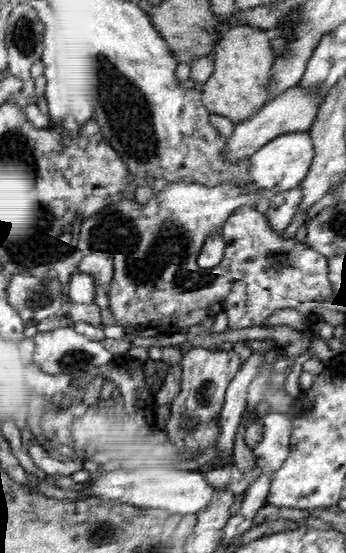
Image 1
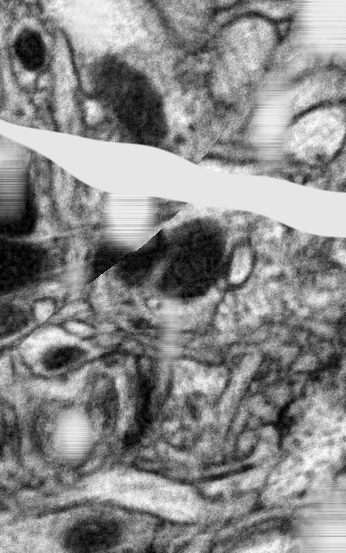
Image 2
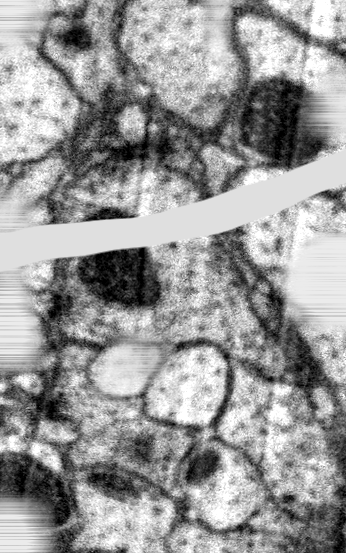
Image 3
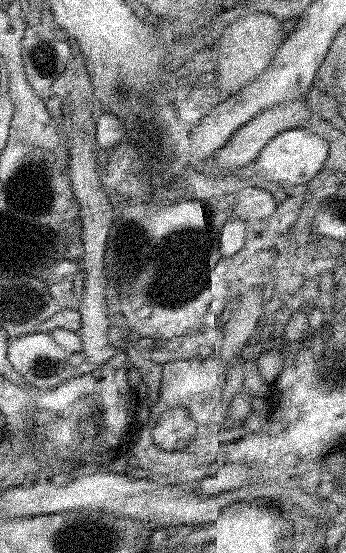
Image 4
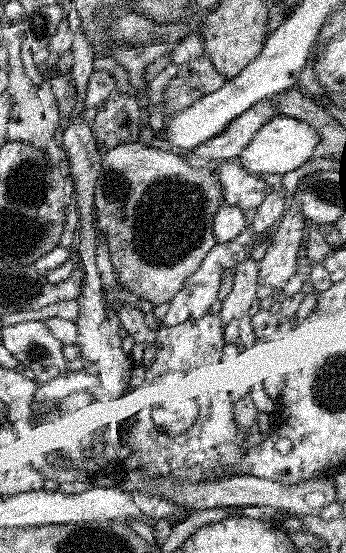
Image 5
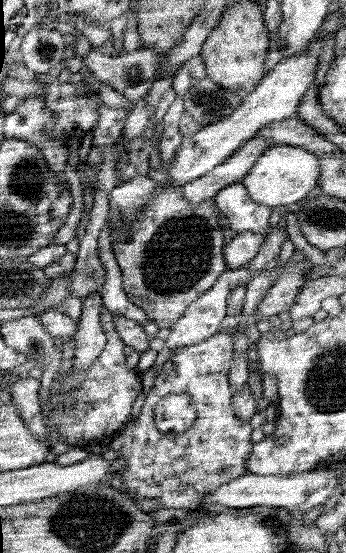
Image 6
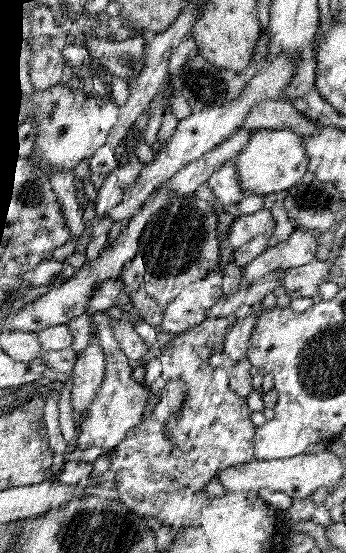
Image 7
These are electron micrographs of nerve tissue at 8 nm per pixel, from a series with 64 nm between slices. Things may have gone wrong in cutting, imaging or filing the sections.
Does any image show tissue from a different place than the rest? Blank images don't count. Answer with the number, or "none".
3

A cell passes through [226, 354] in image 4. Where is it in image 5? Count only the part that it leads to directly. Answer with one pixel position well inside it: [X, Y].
[237, 304]

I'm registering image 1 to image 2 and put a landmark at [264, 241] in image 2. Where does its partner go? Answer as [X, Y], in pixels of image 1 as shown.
[237, 228]

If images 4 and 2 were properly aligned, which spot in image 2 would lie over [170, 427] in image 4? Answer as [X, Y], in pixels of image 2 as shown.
[178, 423]

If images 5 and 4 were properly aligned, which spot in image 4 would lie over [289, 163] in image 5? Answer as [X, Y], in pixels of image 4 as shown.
[297, 177]

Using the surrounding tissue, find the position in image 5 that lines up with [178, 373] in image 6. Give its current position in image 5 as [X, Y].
[173, 352]

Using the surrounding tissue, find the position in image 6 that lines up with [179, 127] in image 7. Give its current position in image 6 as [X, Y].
[183, 143]

